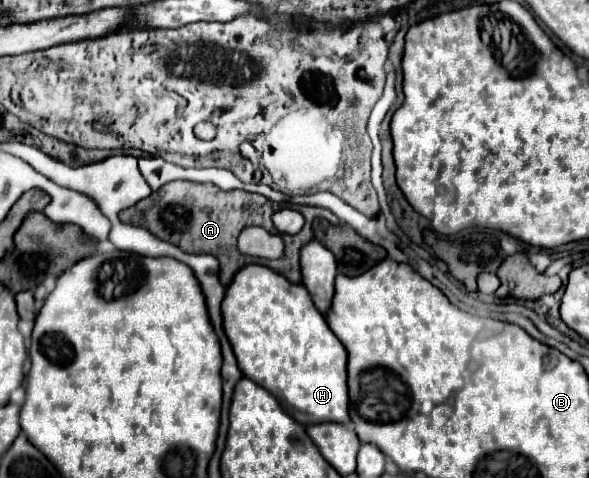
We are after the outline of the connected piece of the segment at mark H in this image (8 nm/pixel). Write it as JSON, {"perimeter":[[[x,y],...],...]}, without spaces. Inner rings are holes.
{"perimeter":[[[246,264],[226,288],[222,322],[240,372],[274,394],[278,404],[300,424],[348,422],[346,360],[340,340],[328,330],[324,316],[314,310],[302,284],[286,282],[274,270]]]}

